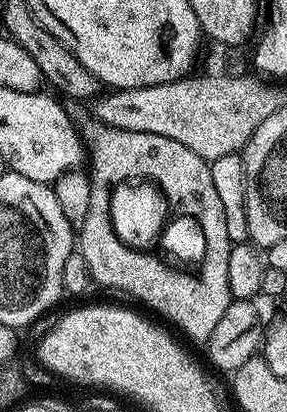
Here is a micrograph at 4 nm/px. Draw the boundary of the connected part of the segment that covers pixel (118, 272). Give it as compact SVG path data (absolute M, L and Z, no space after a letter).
M94 127L88 133L88 165L90 161L91 169L88 170L90 186L92 187L92 196L90 206L88 207L88 216L84 219L84 227L76 231L76 252L84 255L84 263L88 263L88 271L92 275L94 285L100 287L103 285L106 289L115 289L118 293L127 293L130 297L135 297L138 301L143 301L148 308L154 313L159 313L162 317L167 317L176 328L182 333L187 333L194 341L205 343L209 341L212 330L215 329L216 323L220 323L224 311L228 311L230 302L230 288L228 281L190 281L193 272L183 271L173 264L161 261L158 257L153 257L150 251L143 251L132 246L125 245L117 237L116 229L113 226L108 229L108 225L113 225L112 215L110 214L110 196L112 183L108 180L108 147L110 147L110 135L112 128Z

